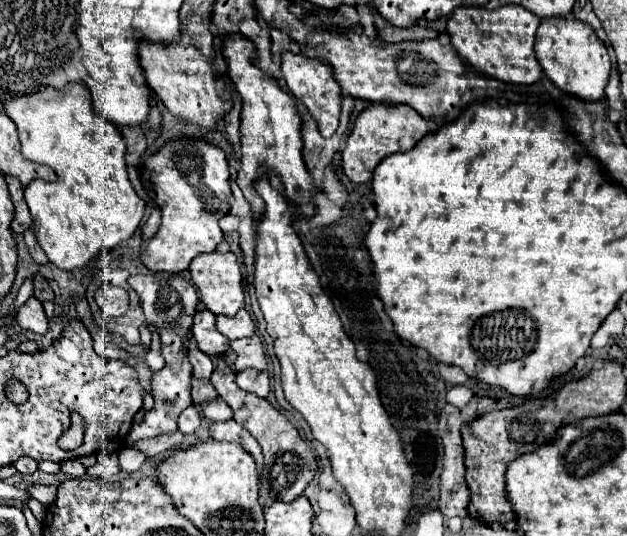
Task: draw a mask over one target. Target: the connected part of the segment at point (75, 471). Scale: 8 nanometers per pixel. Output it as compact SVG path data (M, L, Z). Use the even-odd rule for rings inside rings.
M67 459L61 463L61 471L71 475L71 477L85 477L85 467L81 465L79 459Z

